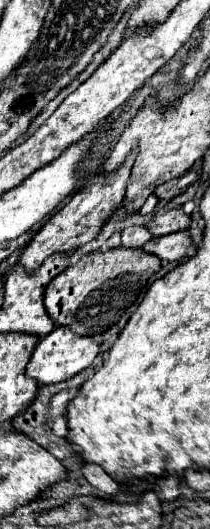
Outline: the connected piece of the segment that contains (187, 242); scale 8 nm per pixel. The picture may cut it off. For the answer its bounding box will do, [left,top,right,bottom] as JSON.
[142,230,192,262]

